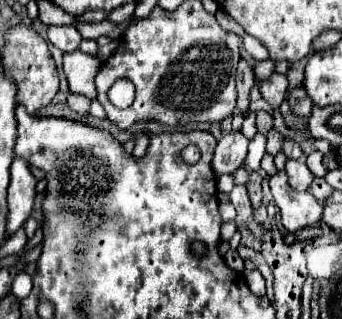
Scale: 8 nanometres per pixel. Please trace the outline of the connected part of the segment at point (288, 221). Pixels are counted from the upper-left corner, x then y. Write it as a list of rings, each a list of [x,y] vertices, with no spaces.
[[[279,171],[269,179],[273,201],[281,211],[281,223],[287,231],[299,231],[309,225],[319,225],[323,205],[309,191],[295,191],[287,183],[285,171]]]

